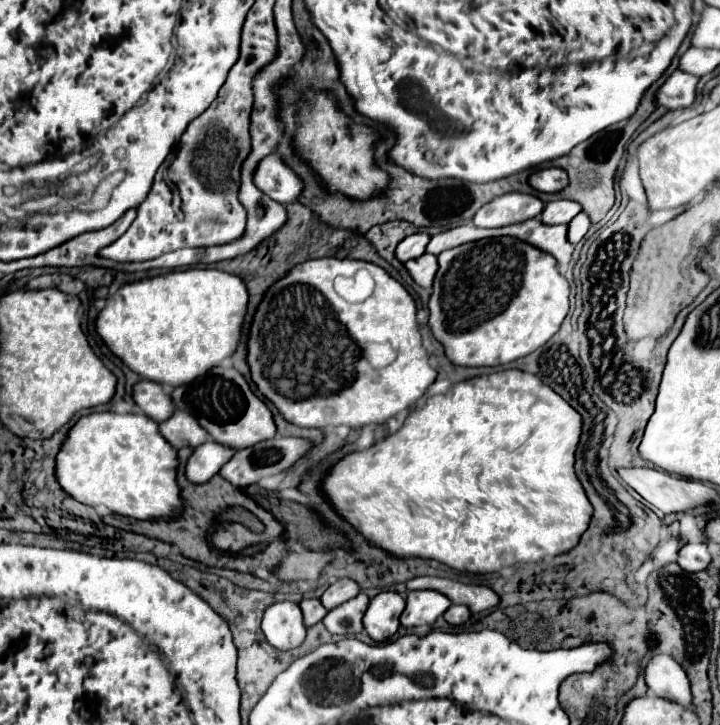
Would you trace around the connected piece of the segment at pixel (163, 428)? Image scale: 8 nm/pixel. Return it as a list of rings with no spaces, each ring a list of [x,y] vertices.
[[[176,410],[168,420],[160,422],[158,430],[164,436],[164,440],[176,450],[184,446],[200,446],[202,442],[210,440],[206,430],[202,430],[198,422],[194,422],[194,418],[190,418],[190,414],[182,410]]]

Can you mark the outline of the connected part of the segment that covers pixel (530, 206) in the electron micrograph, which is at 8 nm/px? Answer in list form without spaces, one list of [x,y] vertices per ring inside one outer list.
[[[512,192],[502,198],[494,198],[478,210],[474,216],[474,226],[478,228],[502,228],[510,224],[518,224],[530,218],[536,218],[542,212],[544,204],[532,194]]]

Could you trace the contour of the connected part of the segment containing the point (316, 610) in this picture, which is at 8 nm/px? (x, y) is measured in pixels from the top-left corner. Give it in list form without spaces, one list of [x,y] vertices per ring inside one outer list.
[[[312,598],[312,600],[302,600],[302,602],[298,602],[298,606],[300,606],[302,614],[304,614],[304,624],[306,624],[306,626],[312,626],[312,624],[320,622],[320,620],[326,616],[324,606],[322,606],[320,600],[316,600],[316,598]]]

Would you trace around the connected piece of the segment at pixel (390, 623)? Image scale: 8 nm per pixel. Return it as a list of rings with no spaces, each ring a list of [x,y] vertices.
[[[386,590],[376,594],[370,600],[370,606],[364,614],[364,630],[376,642],[392,638],[400,626],[402,610],[404,610],[404,598],[398,592]]]

